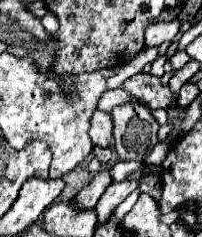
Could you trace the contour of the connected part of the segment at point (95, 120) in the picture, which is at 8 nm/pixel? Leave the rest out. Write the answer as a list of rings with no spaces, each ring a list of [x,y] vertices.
[[[99,109],[93,113],[89,137],[99,147],[111,147],[113,145],[113,123],[111,123],[109,113],[99,111]]]

